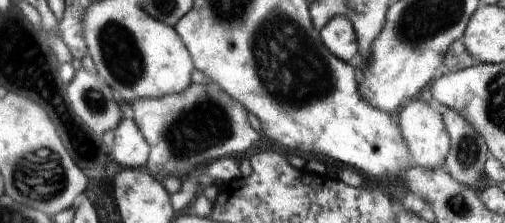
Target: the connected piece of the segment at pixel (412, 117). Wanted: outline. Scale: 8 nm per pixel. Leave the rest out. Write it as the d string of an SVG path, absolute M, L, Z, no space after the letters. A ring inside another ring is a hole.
M419 97L406 101L395 115L400 124L405 143L408 144L409 155L417 166L437 170L445 165L449 151L449 134L444 124L444 116L431 109L429 102Z

